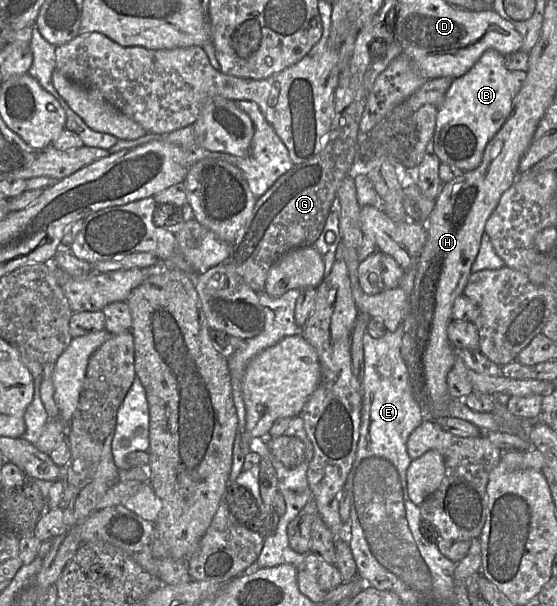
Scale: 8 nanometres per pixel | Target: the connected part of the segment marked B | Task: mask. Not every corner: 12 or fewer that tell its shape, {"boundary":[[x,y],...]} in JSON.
{"boundary":[[486,50],[438,107],[441,163],[476,169],[512,110],[509,70]]}

